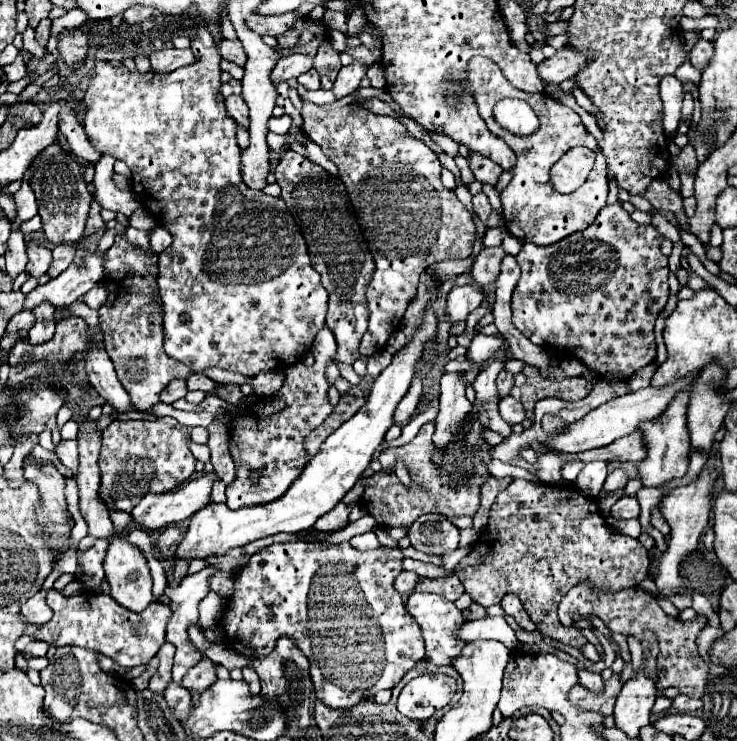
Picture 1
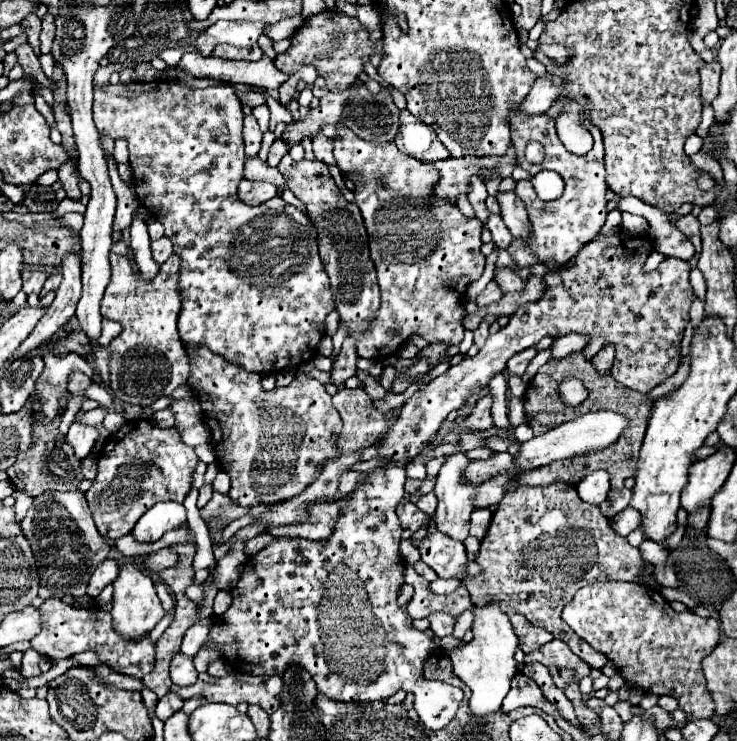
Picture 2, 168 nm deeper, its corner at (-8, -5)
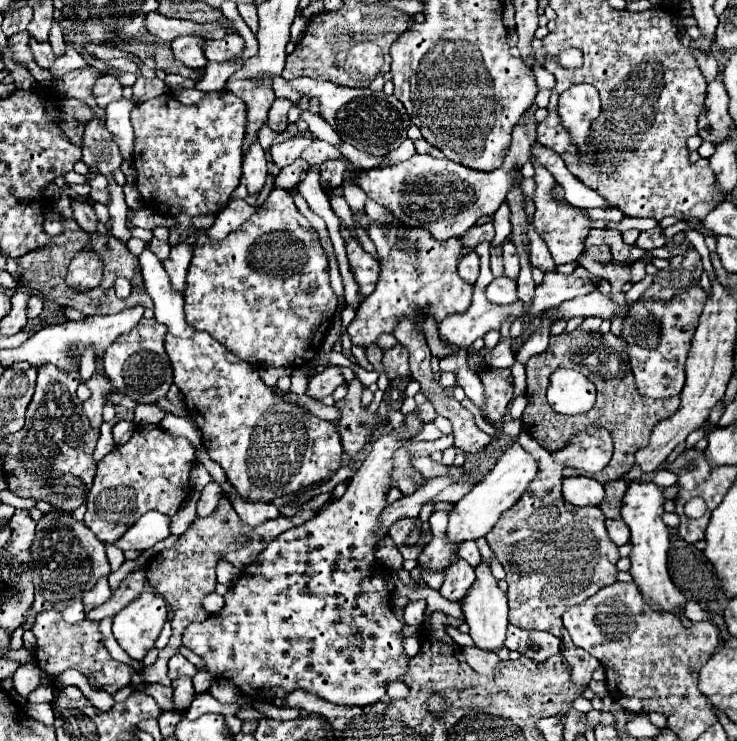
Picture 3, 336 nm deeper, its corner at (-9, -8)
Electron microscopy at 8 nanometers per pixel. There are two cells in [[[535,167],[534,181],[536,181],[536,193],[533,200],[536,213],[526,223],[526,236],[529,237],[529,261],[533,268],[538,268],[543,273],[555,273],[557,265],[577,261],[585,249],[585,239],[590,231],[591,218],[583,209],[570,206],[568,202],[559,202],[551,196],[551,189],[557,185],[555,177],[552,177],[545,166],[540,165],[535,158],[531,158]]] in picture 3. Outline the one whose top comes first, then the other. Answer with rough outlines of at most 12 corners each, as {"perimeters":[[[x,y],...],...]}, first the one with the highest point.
{"perimeters":[[[535,167],[530,218],[557,265],[577,261],[591,218],[551,196],[557,185]],[[531,223],[529,237],[529,261],[545,274],[555,273],[544,239]]]}

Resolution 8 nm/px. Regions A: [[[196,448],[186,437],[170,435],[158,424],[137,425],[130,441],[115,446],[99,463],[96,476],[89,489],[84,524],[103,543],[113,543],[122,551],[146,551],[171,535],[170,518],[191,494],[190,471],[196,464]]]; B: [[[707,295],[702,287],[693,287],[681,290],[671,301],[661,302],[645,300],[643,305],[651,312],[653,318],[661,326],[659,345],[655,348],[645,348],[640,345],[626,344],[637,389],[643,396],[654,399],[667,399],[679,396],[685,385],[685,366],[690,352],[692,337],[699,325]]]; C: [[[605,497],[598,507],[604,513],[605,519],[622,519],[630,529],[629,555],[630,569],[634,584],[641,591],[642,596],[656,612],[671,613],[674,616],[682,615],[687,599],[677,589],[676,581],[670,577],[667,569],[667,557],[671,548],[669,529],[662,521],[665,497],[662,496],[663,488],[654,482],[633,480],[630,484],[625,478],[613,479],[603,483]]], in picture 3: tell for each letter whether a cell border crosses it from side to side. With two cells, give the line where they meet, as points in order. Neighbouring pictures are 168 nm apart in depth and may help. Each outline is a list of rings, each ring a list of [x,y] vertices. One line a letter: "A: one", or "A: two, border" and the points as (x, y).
A: two, border (169, 518), (157, 510), (147, 510), (122, 536), (112, 542)
B: one
C: two, border (629, 484), (622, 498), (622, 505), (620, 507), (621, 518)

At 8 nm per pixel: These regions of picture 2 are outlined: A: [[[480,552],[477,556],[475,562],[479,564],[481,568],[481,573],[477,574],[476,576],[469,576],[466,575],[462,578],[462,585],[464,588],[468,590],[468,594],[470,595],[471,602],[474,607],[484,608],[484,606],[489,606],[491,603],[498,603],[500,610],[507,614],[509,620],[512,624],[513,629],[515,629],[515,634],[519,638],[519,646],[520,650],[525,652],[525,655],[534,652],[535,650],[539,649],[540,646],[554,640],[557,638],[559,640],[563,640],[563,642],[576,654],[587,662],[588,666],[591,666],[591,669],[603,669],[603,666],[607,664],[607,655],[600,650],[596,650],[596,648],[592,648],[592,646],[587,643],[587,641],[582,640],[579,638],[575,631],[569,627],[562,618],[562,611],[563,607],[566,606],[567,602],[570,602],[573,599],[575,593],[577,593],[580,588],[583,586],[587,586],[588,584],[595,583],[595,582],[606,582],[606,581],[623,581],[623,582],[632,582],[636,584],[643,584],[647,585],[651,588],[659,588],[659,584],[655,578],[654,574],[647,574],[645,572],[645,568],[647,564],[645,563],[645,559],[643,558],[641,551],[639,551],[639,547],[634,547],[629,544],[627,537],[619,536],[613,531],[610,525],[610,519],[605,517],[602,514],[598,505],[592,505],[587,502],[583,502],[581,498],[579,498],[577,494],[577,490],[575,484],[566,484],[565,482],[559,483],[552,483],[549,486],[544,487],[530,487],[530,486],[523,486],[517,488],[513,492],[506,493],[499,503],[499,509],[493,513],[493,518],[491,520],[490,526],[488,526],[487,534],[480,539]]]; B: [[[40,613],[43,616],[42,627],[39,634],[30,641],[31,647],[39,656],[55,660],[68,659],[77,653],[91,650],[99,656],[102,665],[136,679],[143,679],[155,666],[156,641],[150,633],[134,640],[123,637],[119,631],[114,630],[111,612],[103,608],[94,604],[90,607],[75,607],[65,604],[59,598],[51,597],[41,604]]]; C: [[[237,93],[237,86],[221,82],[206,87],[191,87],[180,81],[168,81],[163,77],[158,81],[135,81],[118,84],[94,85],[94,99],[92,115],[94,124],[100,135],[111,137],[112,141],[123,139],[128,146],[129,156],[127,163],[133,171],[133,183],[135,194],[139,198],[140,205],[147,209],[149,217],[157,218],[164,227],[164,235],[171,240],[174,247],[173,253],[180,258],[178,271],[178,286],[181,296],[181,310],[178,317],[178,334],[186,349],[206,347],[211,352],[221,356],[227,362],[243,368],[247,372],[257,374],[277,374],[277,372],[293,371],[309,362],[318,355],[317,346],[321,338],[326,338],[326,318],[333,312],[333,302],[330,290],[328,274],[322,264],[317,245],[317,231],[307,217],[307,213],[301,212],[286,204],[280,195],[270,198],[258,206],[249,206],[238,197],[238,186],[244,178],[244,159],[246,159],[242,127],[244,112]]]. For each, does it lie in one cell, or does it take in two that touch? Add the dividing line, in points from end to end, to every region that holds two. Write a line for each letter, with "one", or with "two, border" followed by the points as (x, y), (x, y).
A: two, border (509, 617), (515, 612), (521, 613), (529, 621), (538, 627), (546, 629), (554, 637)
B: one
C: one

